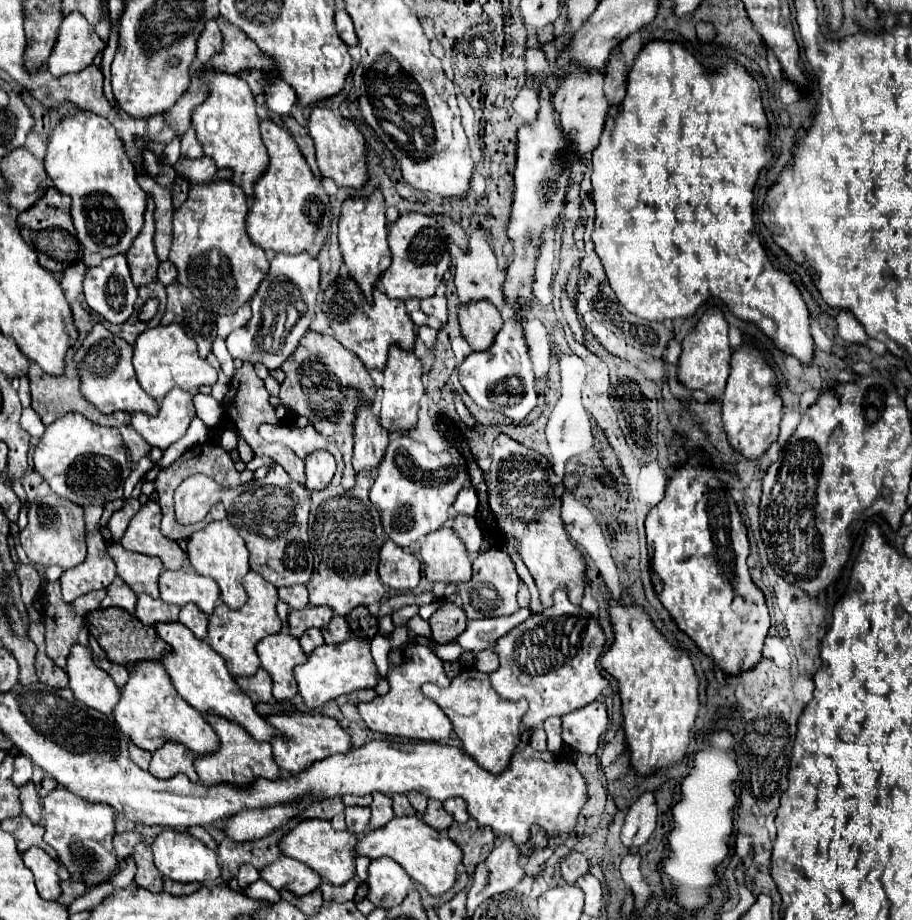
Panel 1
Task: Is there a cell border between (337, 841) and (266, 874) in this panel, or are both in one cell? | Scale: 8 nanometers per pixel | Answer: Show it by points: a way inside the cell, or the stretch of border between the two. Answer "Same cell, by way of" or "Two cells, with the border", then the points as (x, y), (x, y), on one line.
Two cells, with the border (281, 855), (293, 858), (309, 866), (320, 875), (323, 882)

